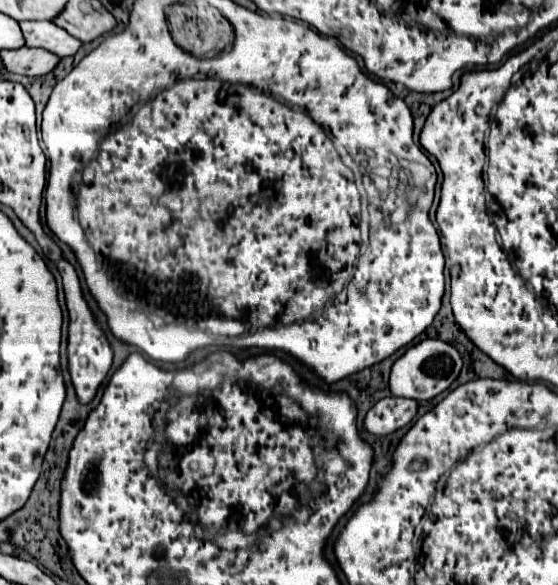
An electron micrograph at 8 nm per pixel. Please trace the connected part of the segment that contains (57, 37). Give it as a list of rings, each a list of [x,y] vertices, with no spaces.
[[[52,21],[44,23],[20,23],[20,29],[26,37],[28,47],[42,47],[58,57],[76,55],[80,49],[80,41],[72,37],[68,31],[58,27]]]

